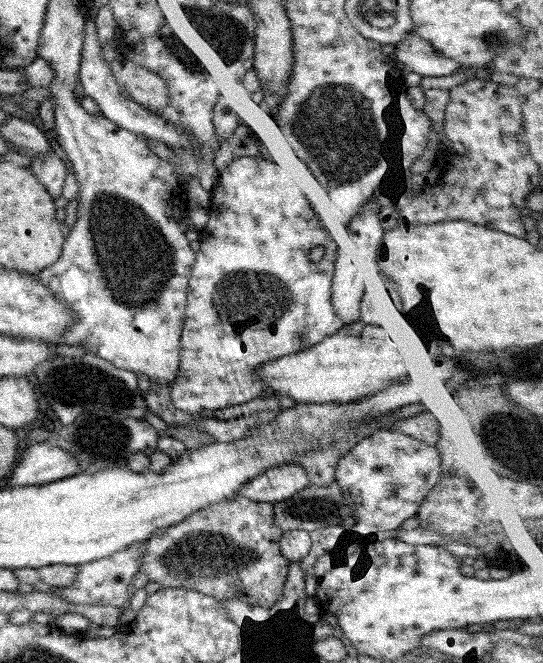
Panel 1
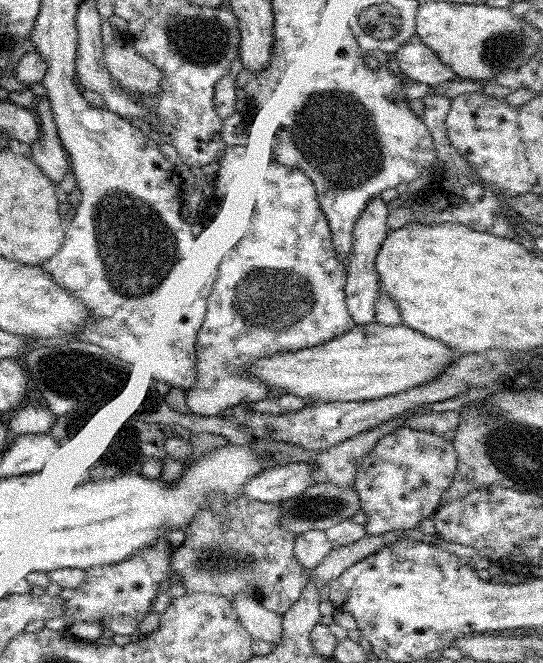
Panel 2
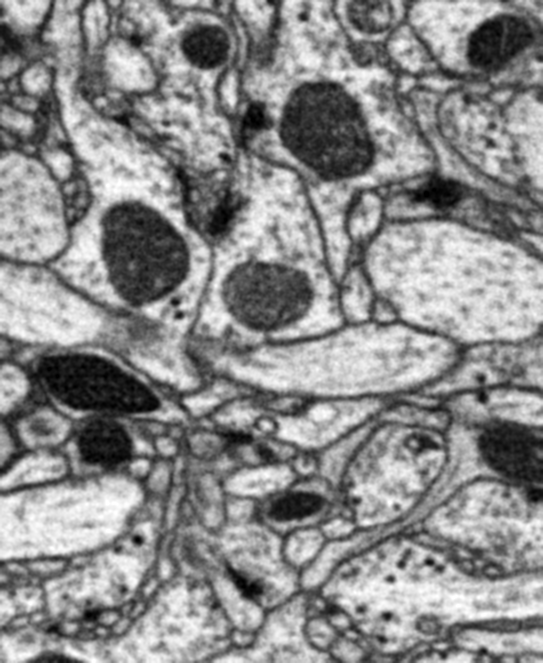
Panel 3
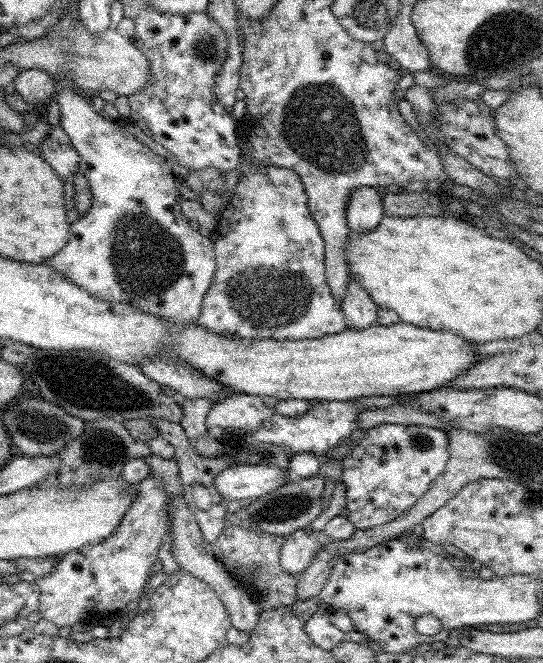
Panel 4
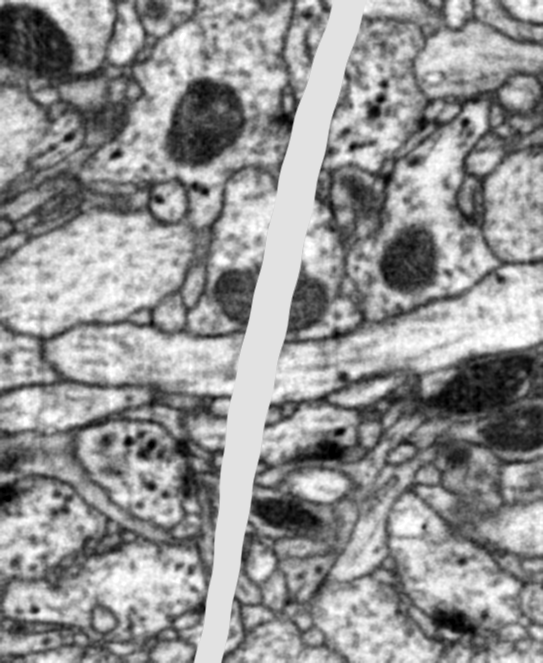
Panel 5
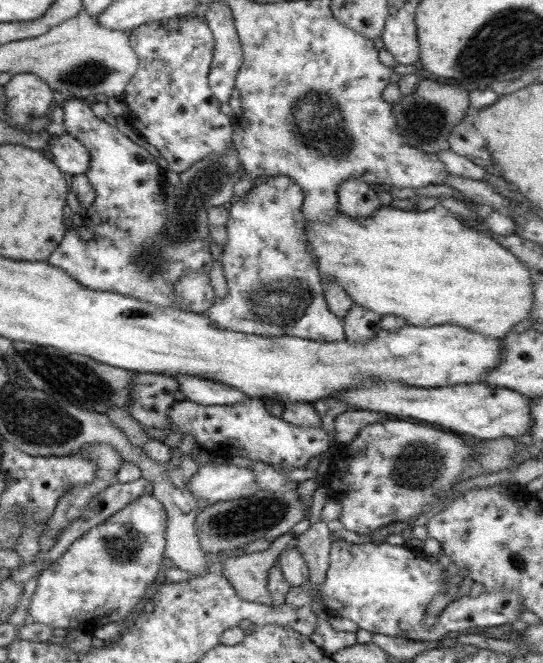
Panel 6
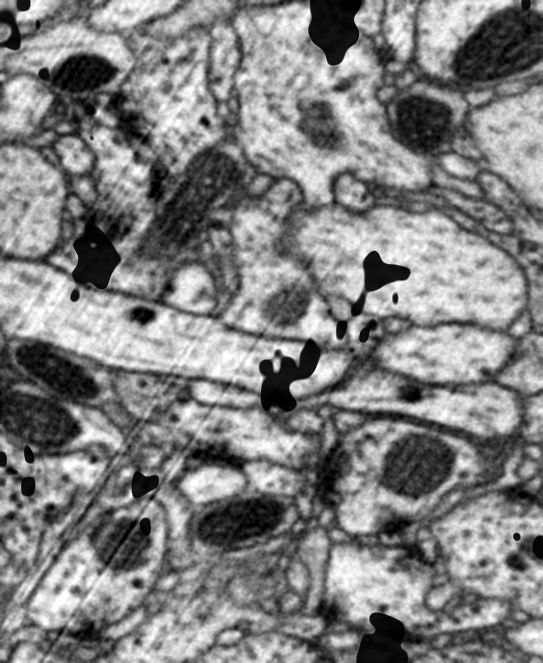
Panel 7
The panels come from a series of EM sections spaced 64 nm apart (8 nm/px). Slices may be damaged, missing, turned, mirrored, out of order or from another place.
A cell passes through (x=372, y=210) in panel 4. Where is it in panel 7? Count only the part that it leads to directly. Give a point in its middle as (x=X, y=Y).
(x=349, y=192)

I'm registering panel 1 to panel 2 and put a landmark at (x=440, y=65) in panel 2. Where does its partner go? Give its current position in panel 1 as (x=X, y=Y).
(x=436, y=55)

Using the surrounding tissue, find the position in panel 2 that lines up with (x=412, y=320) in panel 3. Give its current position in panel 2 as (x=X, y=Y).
(x=417, y=323)

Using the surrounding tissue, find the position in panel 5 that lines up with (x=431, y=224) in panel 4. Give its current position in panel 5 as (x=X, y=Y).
(x=100, y=222)

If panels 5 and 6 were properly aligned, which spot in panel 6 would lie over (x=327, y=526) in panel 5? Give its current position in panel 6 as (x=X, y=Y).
(x=225, y=524)

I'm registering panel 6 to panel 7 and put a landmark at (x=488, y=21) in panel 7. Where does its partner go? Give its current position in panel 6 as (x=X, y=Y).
(x=488, y=21)

